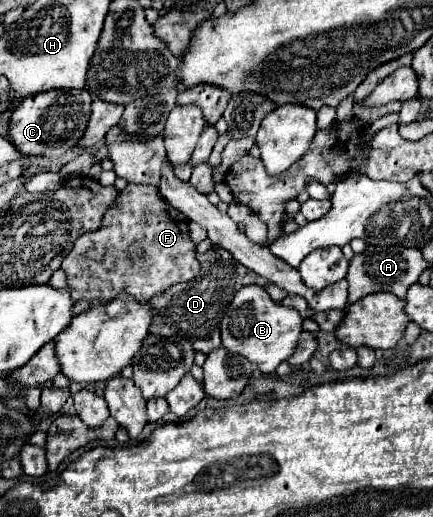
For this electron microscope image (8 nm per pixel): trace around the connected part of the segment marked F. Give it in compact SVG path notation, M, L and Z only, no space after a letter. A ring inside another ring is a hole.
M129 183L103 215L101 227L97 231L89 231L81 235L73 249L63 259L63 271L67 275L67 285L73 301L79 299L95 299L95 301L111 301L119 293L127 293L137 301L145 303L153 295L165 291L167 287L183 281L191 281L199 273L199 261L195 243L189 237L189 219L163 201L157 187L151 185L133 185Z

